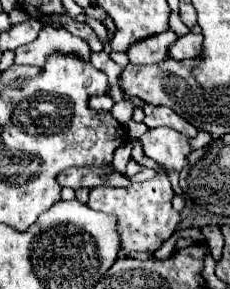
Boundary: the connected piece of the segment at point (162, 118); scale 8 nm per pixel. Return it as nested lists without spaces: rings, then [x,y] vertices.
[[[145,104],[143,110],[145,110],[145,120],[143,120],[143,122],[145,122],[149,128],[169,126],[169,128],[173,128],[173,130],[183,132],[183,134],[189,136],[189,138],[195,138],[195,134],[197,134],[197,128],[191,126],[189,122],[185,122],[185,118],[181,118],[179,114],[175,114],[171,108]]]

